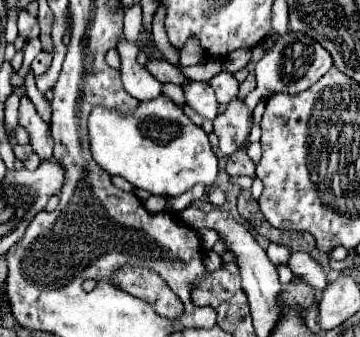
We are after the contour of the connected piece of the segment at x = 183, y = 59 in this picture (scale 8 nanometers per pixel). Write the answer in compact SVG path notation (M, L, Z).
M192 40L186 44L186 48L180 50L180 66L182 68L198 64L202 60L204 60L204 50L196 42L192 42Z

